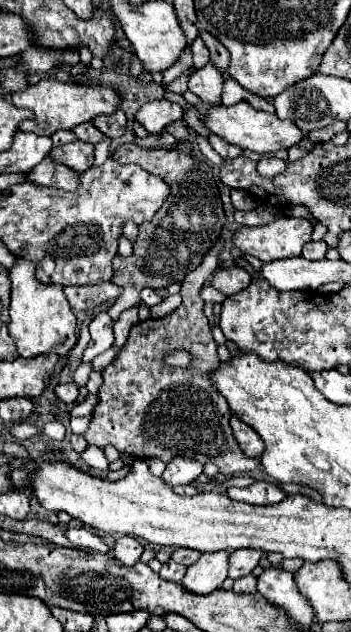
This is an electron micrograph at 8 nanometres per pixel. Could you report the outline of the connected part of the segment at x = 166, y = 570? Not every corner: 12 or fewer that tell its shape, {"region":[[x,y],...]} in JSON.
{"region":[[164,563],[160,577],[166,581],[180,583],[186,567]]}

